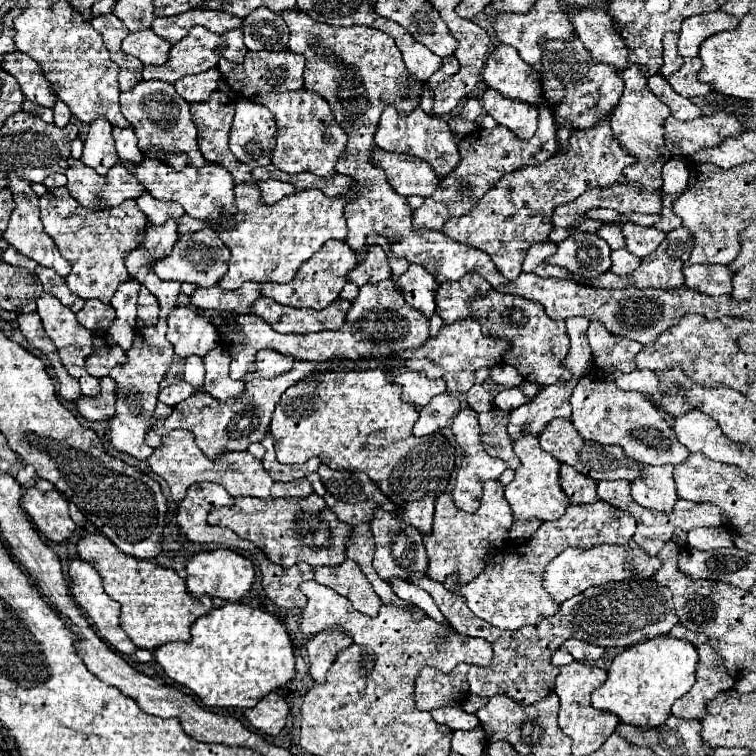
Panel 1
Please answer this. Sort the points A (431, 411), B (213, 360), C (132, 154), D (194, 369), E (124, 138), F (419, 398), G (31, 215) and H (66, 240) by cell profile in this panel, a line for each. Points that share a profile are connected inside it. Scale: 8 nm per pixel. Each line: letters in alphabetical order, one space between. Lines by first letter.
A
B
C E
D
F
G
H

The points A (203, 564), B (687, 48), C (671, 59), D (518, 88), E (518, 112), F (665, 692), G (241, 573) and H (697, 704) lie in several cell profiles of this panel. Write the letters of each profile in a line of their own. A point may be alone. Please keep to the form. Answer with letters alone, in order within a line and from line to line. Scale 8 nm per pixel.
A G
B
C
D
E
F
H

